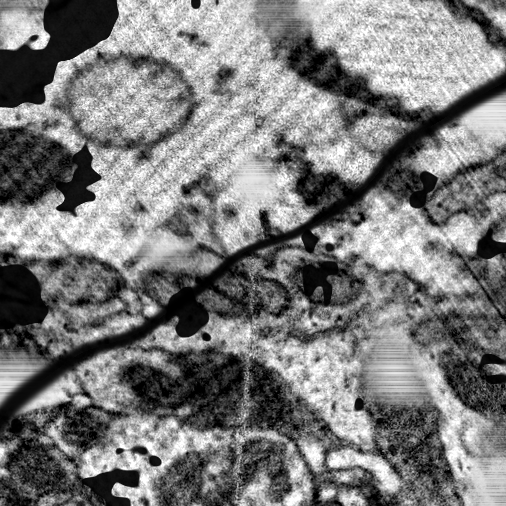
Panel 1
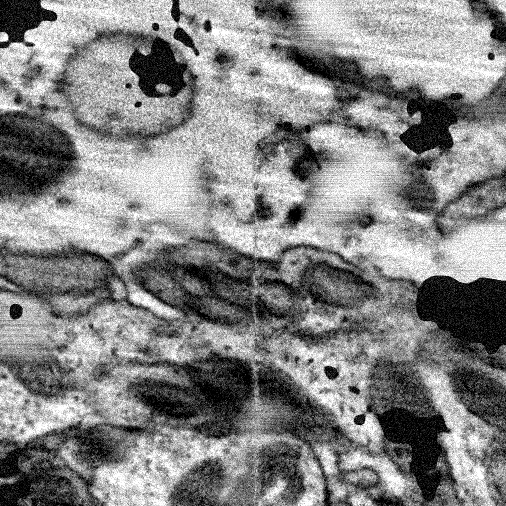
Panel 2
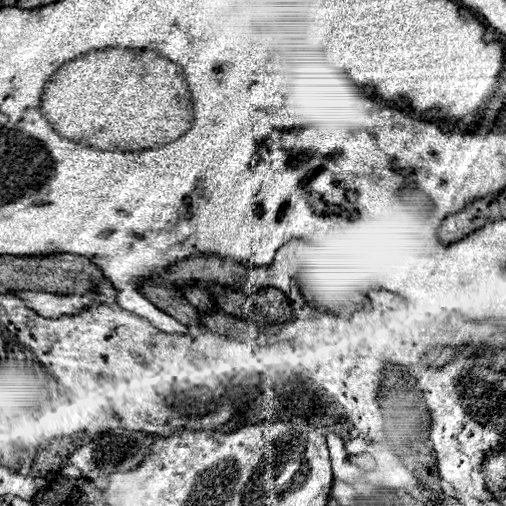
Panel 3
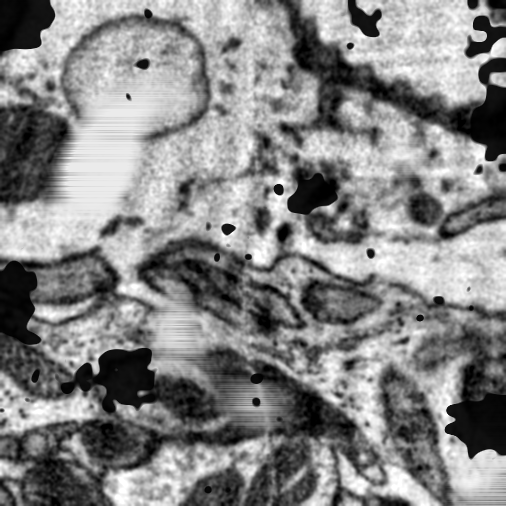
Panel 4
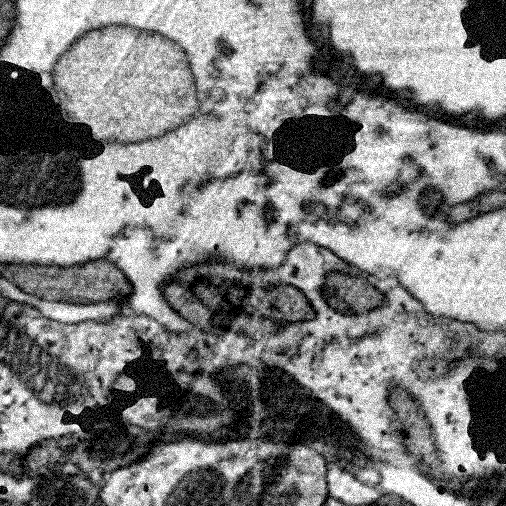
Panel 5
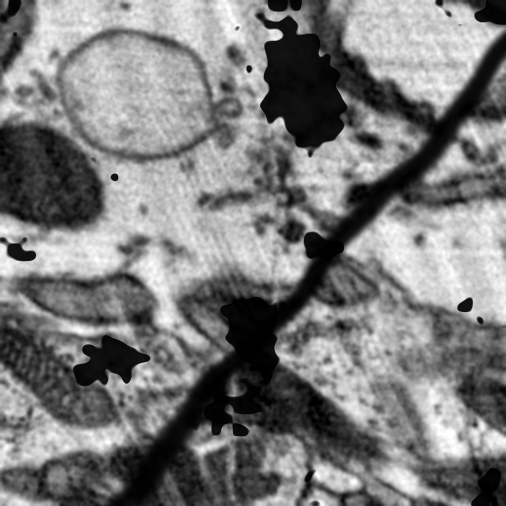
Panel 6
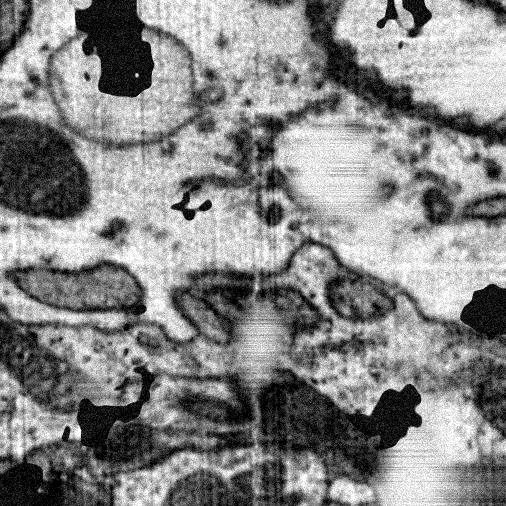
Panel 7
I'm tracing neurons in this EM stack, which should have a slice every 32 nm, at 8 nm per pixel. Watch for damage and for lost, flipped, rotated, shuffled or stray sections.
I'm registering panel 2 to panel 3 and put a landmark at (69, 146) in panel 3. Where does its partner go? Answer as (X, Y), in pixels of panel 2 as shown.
(89, 137)

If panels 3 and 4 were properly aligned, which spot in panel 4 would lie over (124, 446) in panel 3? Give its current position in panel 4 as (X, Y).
(114, 437)

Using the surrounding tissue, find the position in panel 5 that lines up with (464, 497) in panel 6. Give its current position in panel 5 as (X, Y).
(472, 504)

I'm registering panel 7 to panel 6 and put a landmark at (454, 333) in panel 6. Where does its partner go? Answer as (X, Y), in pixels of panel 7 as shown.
(464, 341)

